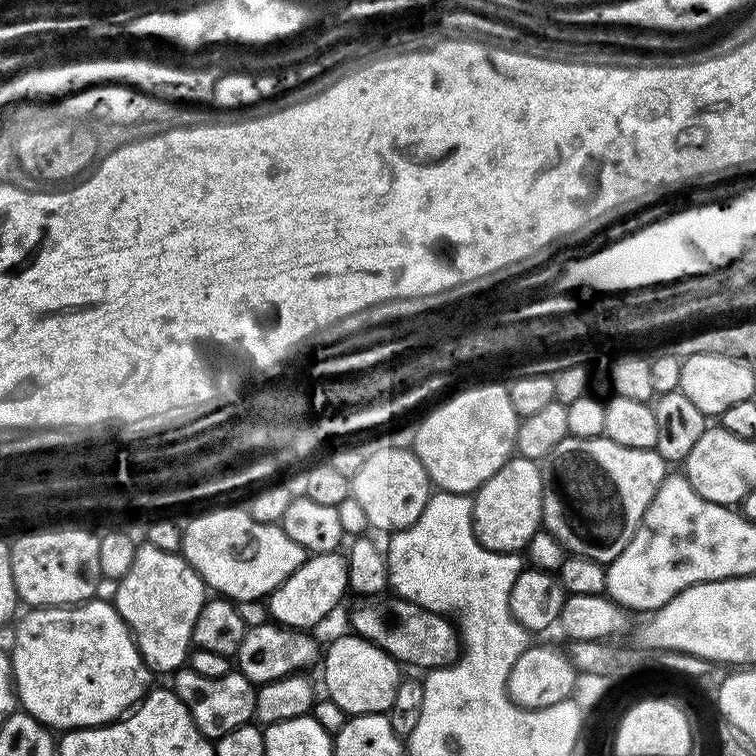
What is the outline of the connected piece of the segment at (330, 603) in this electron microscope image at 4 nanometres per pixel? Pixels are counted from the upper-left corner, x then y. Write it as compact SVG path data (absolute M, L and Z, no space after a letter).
M318 552L309 555L282 586L275 588L271 596L267 597L268 612L273 621L284 625L285 628L312 630L315 624L320 624L340 604L348 586L348 558L347 555L335 552Z

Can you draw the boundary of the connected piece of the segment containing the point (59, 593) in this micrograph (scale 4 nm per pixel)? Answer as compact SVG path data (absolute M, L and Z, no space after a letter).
M77 532L53 533L48 536L27 534L26 537L16 536L13 541L10 544L10 566L17 597L23 603L25 600L32 608L62 608L82 604L97 595L96 587L102 584L102 577L98 562L99 550L91 537Z

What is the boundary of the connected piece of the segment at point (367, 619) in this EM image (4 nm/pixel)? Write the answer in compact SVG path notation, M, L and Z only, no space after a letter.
M395 594L364 598L356 603L360 604L352 608L351 631L362 639L377 644L401 665L413 664L416 668L431 670L447 668L461 659L462 640L458 635L457 625L447 615L426 610L414 602L400 599Z

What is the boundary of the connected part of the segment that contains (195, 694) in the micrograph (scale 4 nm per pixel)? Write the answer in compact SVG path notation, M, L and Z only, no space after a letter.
M185 666L178 669L171 680L172 691L182 706L190 710L194 726L198 726L200 733L208 740L220 740L230 734L230 730L238 730L238 726L249 723L255 717L257 685L251 684L238 670L222 674L222 678L206 678L206 674L198 674L190 666Z

